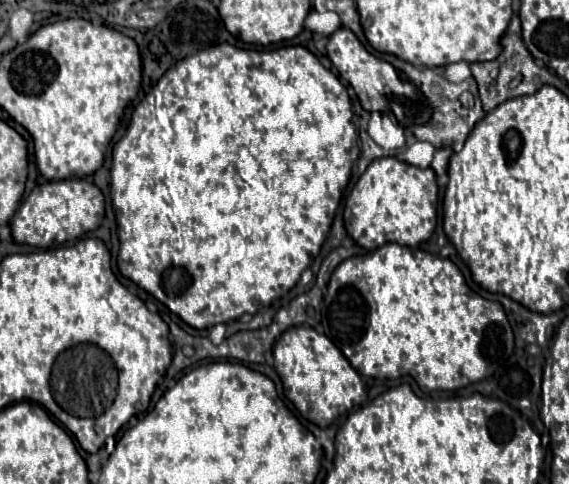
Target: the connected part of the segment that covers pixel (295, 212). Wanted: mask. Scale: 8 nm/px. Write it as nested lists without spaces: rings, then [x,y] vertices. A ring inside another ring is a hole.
[[[229,43],[199,51],[171,67],[153,89],[155,107],[149,115],[133,117],[125,137],[113,147],[111,165],[111,199],[115,205],[115,217],[119,223],[119,271],[165,303],[175,315],[195,329],[207,329],[229,319],[237,319],[243,313],[257,313],[259,307],[267,307],[273,299],[283,297],[299,281],[305,267],[311,263],[311,251],[315,255],[331,227],[335,211],[341,201],[341,193],[349,183],[353,163],[359,157],[357,131],[353,127],[353,111],[347,89],[341,81],[325,69],[319,59],[305,47],[281,47],[275,51],[237,49]]]

